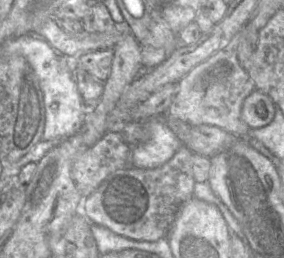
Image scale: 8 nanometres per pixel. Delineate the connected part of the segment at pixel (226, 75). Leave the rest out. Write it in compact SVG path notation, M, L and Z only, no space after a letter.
M240 32L222 50L216 52L204 62L195 66L185 77L177 83L177 93L167 110L168 117L174 117L191 125L211 125L221 128L238 138L247 138L250 127L241 116L242 105L248 95L255 89L255 85L238 59L238 45Z

